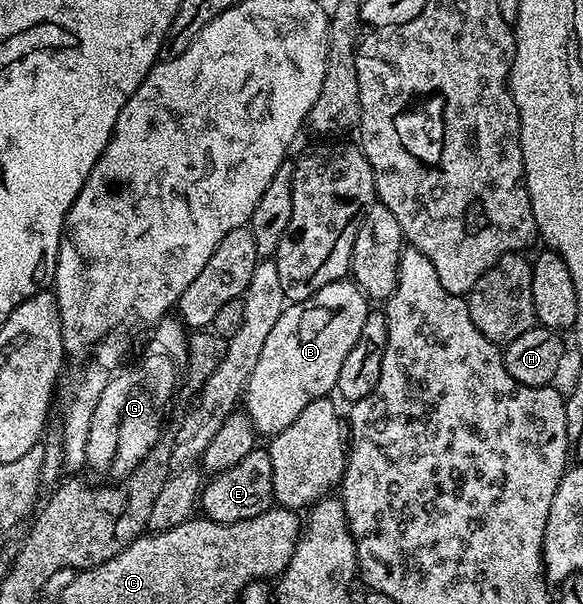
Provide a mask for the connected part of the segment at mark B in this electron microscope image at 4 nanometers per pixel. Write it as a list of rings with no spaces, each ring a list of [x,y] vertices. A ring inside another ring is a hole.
[[[349,278],[331,282],[311,298],[286,307],[271,334],[267,334],[243,393],[243,410],[262,437],[272,438],[287,430],[311,402],[326,399],[336,389],[339,370],[343,370],[347,354],[359,342],[370,311],[365,293]]]

